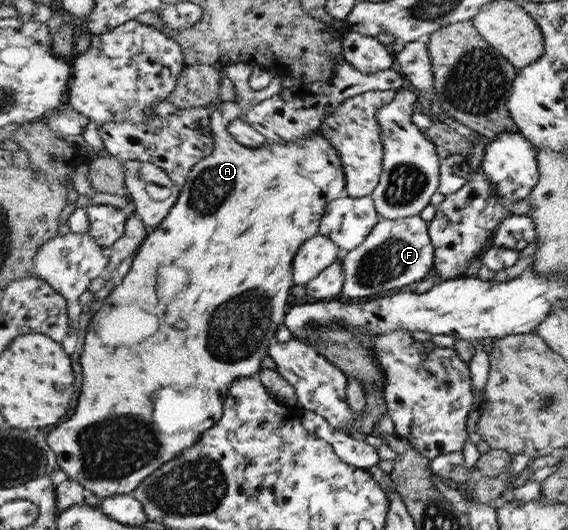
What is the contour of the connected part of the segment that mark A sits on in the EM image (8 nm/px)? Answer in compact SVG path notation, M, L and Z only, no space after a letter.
M242 60L236 63L221 64L221 72L234 83L236 102L222 102L211 112L211 129L214 137L214 150L199 162L190 174L188 184L182 188L182 192L176 206L170 216L157 228L151 229L149 237L136 254L132 269L126 275L123 283L115 287L107 297L104 306L98 310L89 323L87 335L88 344L86 352L82 356L84 364L84 388L82 388L82 400L76 410L76 418L64 422L58 430L49 434L48 440L57 457L57 463L72 479L79 480L89 492L93 492L102 500L119 495L132 494L148 477L151 477L167 462L176 460L186 449L192 448L202 440L206 430L212 428L221 420L226 396L233 382L240 377L249 377L260 372L262 358L266 356L266 350L272 343L270 340L276 336L276 330L280 328L284 316L286 316L286 298L290 296L292 288L293 260L298 249L309 238L320 233L321 218L325 216L328 204L336 198L344 195L345 172L341 155L323 134L312 133L303 139L287 143L266 142L259 149L250 149L242 146L237 139L227 130L227 124L235 118L243 118L245 113L256 104L272 98L282 90L282 78L275 76L268 88L260 92L254 92L250 86L250 77L254 65Z

